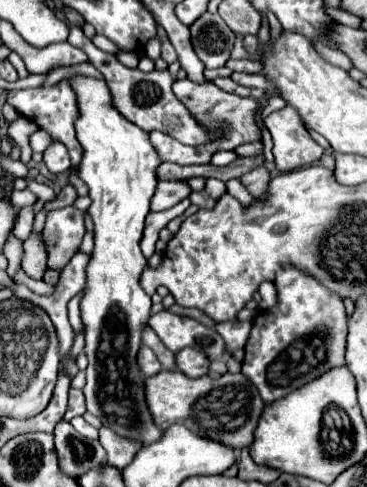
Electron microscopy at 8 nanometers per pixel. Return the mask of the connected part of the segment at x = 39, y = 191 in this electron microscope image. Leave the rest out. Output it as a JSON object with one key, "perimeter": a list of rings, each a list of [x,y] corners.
{"perimeter":[[[26,178],[25,180],[27,182],[27,189],[29,189],[37,197],[39,197],[39,199],[51,200],[51,198],[53,198],[53,196],[55,196],[55,192],[53,191],[53,188],[51,188],[51,186],[37,183],[36,181],[34,181],[30,178]]]}

